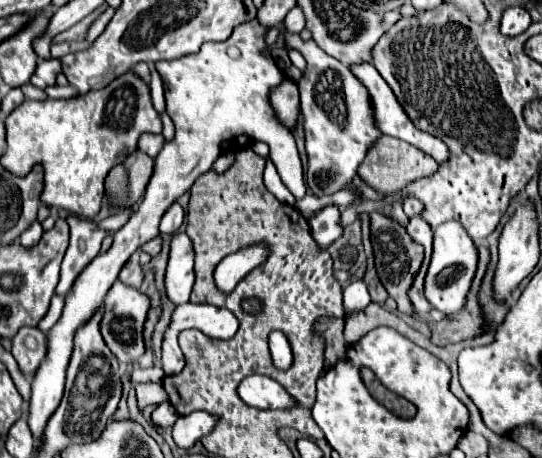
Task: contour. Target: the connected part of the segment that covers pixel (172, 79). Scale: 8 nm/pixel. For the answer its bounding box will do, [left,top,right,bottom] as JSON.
[28,18,304,442]

